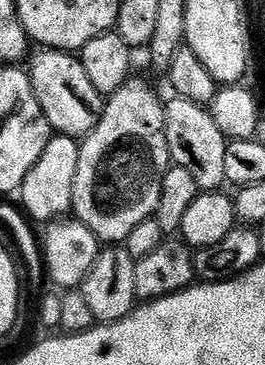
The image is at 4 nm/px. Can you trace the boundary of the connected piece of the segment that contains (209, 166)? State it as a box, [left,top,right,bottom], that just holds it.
[163,96,227,188]

